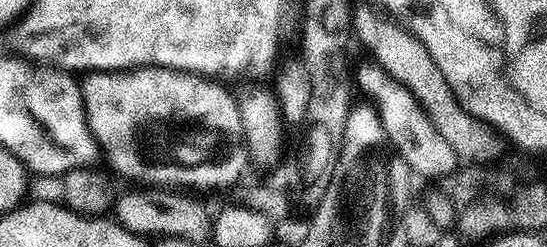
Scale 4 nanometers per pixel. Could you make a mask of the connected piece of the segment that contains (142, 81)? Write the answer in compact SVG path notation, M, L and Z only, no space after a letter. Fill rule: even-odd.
M149 65L127 71L92 71L87 74L86 80L82 85L84 114L88 116L92 138L100 146L103 160L108 160L110 168L118 168L122 173L128 169L128 159L133 154L133 130L137 122L144 118L168 117L168 113L180 113L180 117L200 117L200 121L208 121L209 126L219 129L241 129L237 98L232 98L216 79L185 73L183 69L160 69L156 65Z

